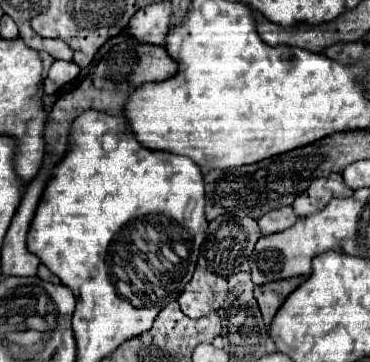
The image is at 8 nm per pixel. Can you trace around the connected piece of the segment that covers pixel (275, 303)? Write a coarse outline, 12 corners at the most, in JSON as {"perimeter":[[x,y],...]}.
{"perimeter":[[306,277],[266,283],[254,289],[266,327]]}

